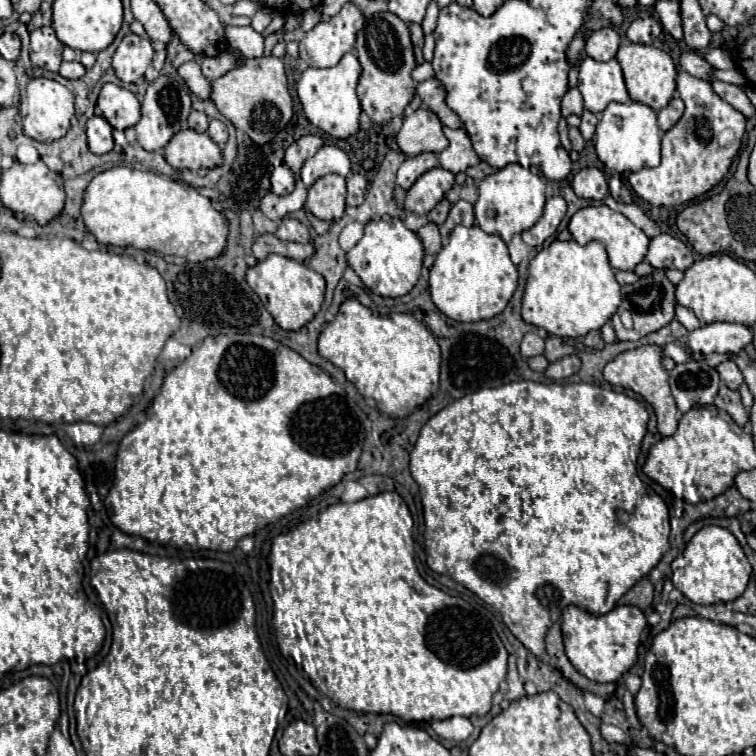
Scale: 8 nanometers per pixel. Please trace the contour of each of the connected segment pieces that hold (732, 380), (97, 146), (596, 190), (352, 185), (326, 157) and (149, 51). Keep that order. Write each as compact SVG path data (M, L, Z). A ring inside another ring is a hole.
M730 360L722 362L716 370L718 370L718 374L720 374L722 384L726 384L726 386L732 388L732 390L738 390L740 384L744 382L744 376L742 376L740 368L738 368L734 362L730 362Z
M92 116L86 122L86 134L88 134L88 148L94 154L106 154L114 148L112 138L112 126L102 116Z
M584 168L572 178L572 188L576 196L590 198L590 200L602 200L608 196L608 180L602 170L598 168Z
M350 172L350 174L346 176L346 182L348 182L348 198L346 198L346 204L348 204L348 206L360 206L360 204L364 202L366 180L364 180L360 174Z
M322 146L316 156L308 158L308 162L304 162L302 170L300 170L300 178L306 186L312 186L318 178L326 176L326 174L340 174L346 176L350 172L350 160L348 156L336 148L336 146Z
M128 34L122 38L120 46L116 48L112 56L112 66L122 82L132 84L144 76L146 68L152 64L152 56L154 56L154 48L146 34L144 36Z

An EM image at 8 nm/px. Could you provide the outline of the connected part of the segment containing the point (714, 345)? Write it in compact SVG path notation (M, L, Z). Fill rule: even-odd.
M712 322L706 326L700 326L690 332L688 336L688 348L702 354L728 354L728 352L740 352L748 344L752 344L752 330L744 324L736 322Z

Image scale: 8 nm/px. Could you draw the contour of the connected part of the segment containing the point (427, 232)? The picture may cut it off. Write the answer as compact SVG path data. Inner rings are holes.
M426 224L418 230L418 238L422 240L422 246L426 254L436 254L442 248L442 238L436 224Z

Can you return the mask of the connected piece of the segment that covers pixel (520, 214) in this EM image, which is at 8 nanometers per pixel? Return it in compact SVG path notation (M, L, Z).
M508 164L502 170L486 176L478 188L480 198L474 204L476 222L486 234L496 234L504 242L510 242L514 234L522 234L524 230L532 228L544 212L546 182L542 176L532 174L520 164Z

